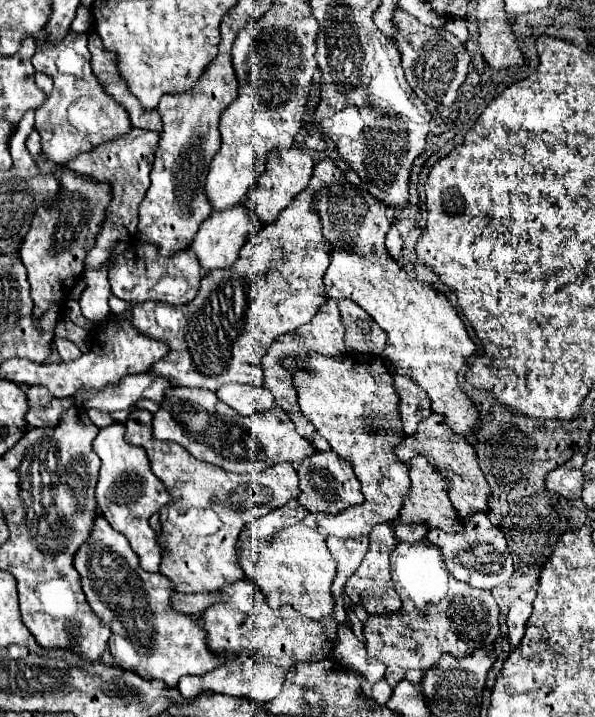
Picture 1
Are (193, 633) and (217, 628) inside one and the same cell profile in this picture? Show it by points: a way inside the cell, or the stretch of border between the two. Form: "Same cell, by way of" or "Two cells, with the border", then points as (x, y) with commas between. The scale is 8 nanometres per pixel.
Two cells, with the border (198, 615), (199, 623), (203, 625), (203, 627), (207, 630), (207, 645), (214, 652), (217, 652), (219, 655), (228, 655), (229, 657)

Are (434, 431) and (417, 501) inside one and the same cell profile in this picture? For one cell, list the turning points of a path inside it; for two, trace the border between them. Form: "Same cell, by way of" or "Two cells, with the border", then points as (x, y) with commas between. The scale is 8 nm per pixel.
Two cells, with the border (407, 463), (408, 460), (416, 456), (424, 455), (435, 467), (438, 467), (439, 473), (449, 477), (451, 482), (449, 497), (462, 520)

